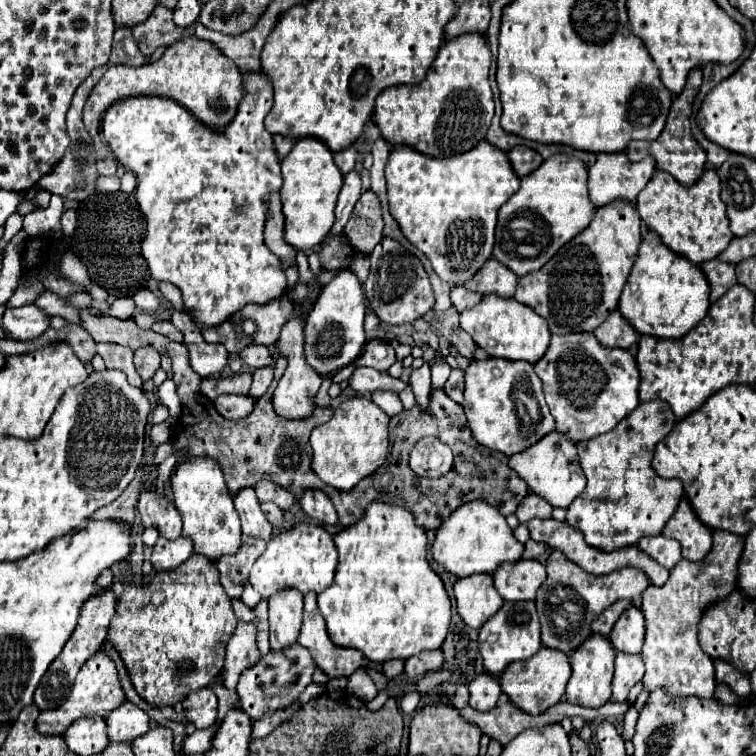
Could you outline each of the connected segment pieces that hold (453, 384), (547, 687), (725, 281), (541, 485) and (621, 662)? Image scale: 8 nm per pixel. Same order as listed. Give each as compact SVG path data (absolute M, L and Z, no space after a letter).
M456 368L456 370L450 372L448 382L444 384L444 392L456 404L462 404L464 402L464 398L462 398L462 392L464 392L464 372L460 368Z
M540 648L538 654L528 658L528 662L512 662L512 666L508 666L508 670L504 670L504 674L500 674L498 680L500 680L502 692L510 698L514 706L520 706L520 710L528 714L542 714L544 710L560 702L560 698L564 696L568 678L570 678L568 656L562 654L560 650Z
M718 258L708 260L700 266L704 272L708 284L710 284L710 302L716 302L722 294L726 294L734 284L736 284L736 274L734 274L734 264L720 262Z
M560 432L548 434L528 450L514 454L508 460L508 466L528 484L530 492L536 492L554 508L568 508L574 502L574 498L586 488L586 476L580 468L576 446L572 446L572 442Z
M616 654L616 672L612 680L612 700L626 702L628 692L644 676L644 662L640 654Z

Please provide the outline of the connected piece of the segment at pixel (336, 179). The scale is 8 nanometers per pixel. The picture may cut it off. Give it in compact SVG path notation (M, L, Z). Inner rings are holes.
M300 138L292 152L280 162L282 166L282 212L286 218L284 228L284 240L294 250L306 250L320 244L332 222L334 222L334 208L336 200L342 188L342 174L338 166L334 164L334 154L328 150L328 146L316 138Z

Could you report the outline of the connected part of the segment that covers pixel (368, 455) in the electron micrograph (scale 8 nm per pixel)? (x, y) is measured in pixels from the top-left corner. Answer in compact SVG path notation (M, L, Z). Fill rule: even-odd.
M362 396L346 400L326 424L314 428L310 434L312 470L324 484L336 490L352 490L362 478L376 472L386 460L388 422L390 418L372 400Z

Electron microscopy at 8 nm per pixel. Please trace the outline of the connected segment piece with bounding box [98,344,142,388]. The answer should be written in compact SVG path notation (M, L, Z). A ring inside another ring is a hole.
M98 344L98 354L104 358L106 368L114 368L126 374L128 382L132 386L142 386L142 378L138 376L134 364L132 364L132 356L134 352L126 346L118 346L118 344Z

